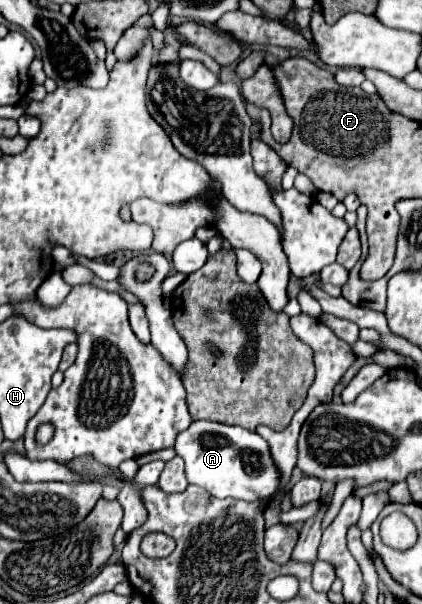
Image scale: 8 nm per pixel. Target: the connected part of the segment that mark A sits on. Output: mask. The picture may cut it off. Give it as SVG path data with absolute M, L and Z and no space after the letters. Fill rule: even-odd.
M195 420L177 436L175 452L185 460L189 484L205 488L215 498L237 498L253 502L277 492L277 468L271 460L267 442L257 432L213 420Z

